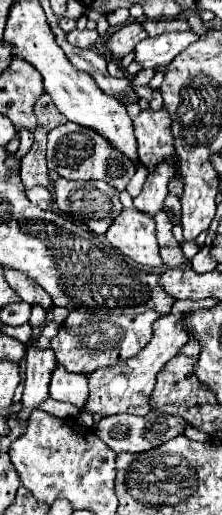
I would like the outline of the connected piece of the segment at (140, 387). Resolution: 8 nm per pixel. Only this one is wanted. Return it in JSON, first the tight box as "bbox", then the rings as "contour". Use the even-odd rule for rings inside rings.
{"bbox":[83,314,189,416],"contour":[[[167,314],[161,316],[155,326],[153,326],[153,338],[151,342],[131,360],[121,362],[119,366],[109,366],[103,370],[95,370],[89,376],[89,398],[83,406],[85,412],[89,414],[101,414],[101,416],[113,416],[113,414],[135,414],[135,416],[145,416],[151,406],[149,406],[149,396],[155,386],[155,376],[157,372],[165,366],[165,362],[173,356],[177,356],[177,350],[189,342],[187,332],[181,330],[179,326],[181,314]]]}

